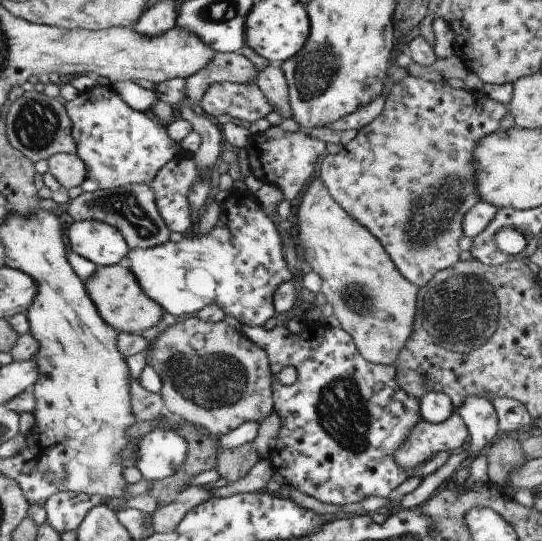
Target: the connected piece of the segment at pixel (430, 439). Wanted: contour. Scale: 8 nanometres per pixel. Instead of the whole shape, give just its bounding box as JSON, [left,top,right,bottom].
[394,412,471,471]

